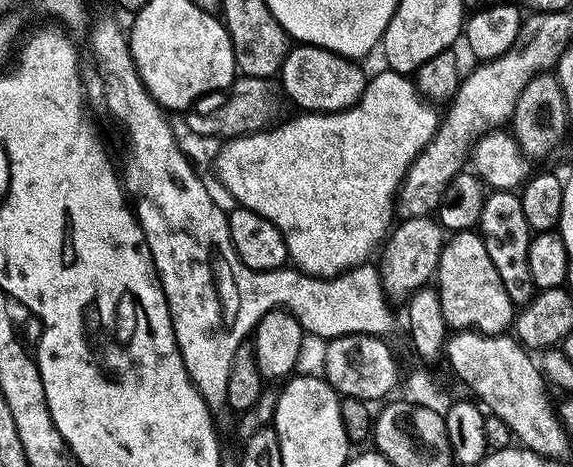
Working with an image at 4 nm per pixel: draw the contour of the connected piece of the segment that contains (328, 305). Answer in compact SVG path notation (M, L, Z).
M100 18L88 34L88 46L92 49L92 62L96 65L96 74L100 77L100 86L104 89L104 106L112 113L112 118L120 122L124 134L128 137L128 159L122 166L122 185L129 195L140 198L134 202L136 219L140 222L150 244L150 256L156 265L156 274L170 308L170 320L174 328L176 346L182 352L182 364L206 400L210 408L223 407L226 403L226 384L230 380L230 364L234 364L234 352L249 341L256 326L271 310L285 310L298 320L305 335L323 340L342 338L351 334L374 334L388 336L392 330L392 310L390 299L384 292L379 269L375 265L365 264L335 274L332 278L317 278L313 274L295 268L279 270L251 270L238 260L234 244L228 231L228 216L225 207L212 202L212 194L204 187L202 179L196 175L194 167L188 163L186 155L176 143L176 134L168 123L169 115L150 96L142 84L138 68L134 64L129 35L112 18Z

